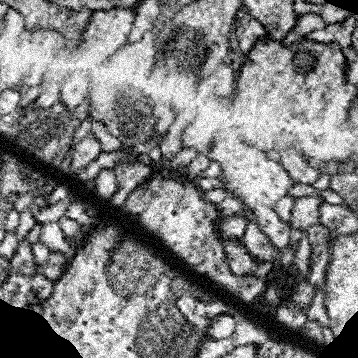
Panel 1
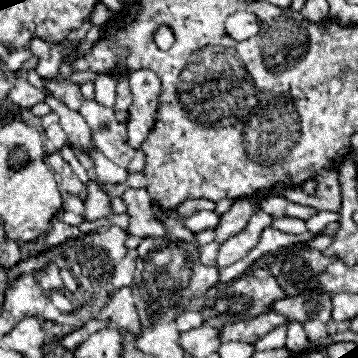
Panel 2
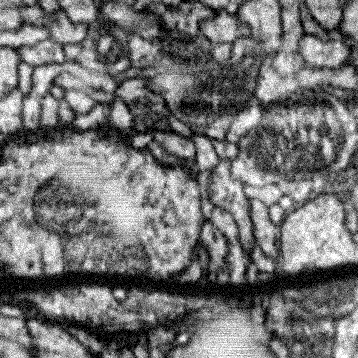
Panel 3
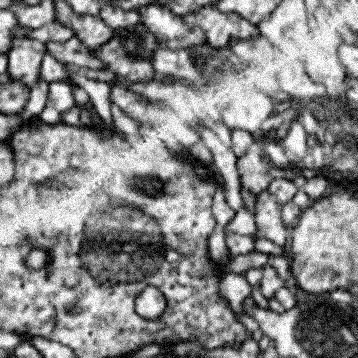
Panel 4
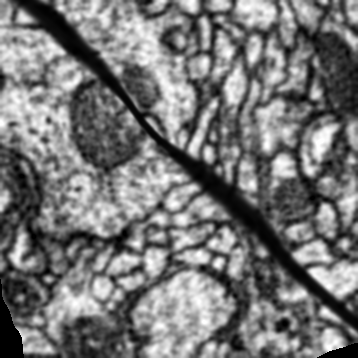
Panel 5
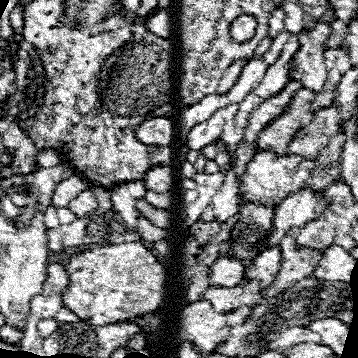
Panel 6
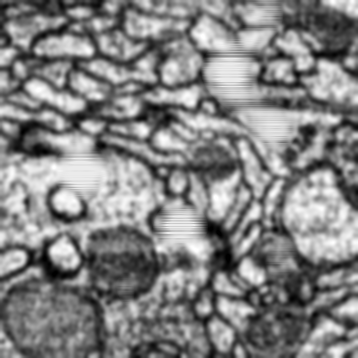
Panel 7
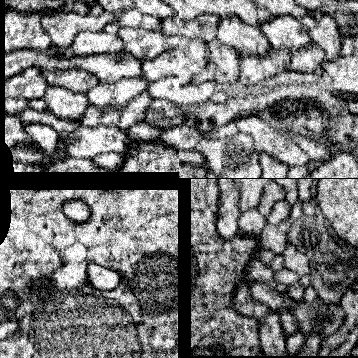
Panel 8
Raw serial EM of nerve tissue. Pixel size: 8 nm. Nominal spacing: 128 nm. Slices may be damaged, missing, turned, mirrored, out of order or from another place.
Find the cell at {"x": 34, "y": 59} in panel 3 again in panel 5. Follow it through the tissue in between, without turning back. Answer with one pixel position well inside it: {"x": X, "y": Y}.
{"x": 274, "y": 60}

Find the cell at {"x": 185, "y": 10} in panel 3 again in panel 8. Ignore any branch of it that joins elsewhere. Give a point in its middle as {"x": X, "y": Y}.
{"x": 281, "y": 3}

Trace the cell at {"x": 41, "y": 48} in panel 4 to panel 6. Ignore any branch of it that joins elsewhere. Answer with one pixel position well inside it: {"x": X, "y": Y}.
{"x": 307, "y": 67}

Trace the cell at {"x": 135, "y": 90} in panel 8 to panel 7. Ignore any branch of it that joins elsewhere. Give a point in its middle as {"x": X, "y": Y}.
{"x": 95, "y": 91}

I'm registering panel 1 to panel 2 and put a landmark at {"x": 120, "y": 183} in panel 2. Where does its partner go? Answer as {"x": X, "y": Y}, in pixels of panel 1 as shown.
{"x": 210, "y": 167}

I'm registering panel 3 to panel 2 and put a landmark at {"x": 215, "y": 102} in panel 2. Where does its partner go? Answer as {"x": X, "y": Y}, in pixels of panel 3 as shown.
{"x": 103, "y": 245}

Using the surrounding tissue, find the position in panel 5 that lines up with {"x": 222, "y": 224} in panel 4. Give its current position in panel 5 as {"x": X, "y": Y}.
{"x": 166, "y": 203}

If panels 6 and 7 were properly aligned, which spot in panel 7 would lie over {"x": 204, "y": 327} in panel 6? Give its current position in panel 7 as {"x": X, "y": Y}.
{"x": 321, "y": 66}

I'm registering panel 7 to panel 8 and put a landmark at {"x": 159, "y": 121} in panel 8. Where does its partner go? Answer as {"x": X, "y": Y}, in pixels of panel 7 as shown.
{"x": 133, "y": 128}

